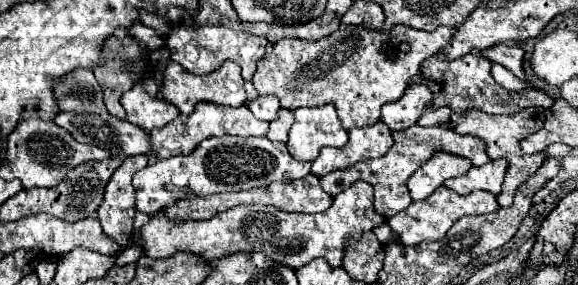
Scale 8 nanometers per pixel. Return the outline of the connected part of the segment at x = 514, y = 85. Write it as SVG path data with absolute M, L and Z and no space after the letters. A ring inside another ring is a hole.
M492 64L492 78L496 80L496 84L500 84L500 86L504 86L506 90L514 90L514 92L518 92L518 90L524 90L524 88L528 88L528 84L526 82L522 82L522 80L518 80L508 68L504 68L502 64Z

